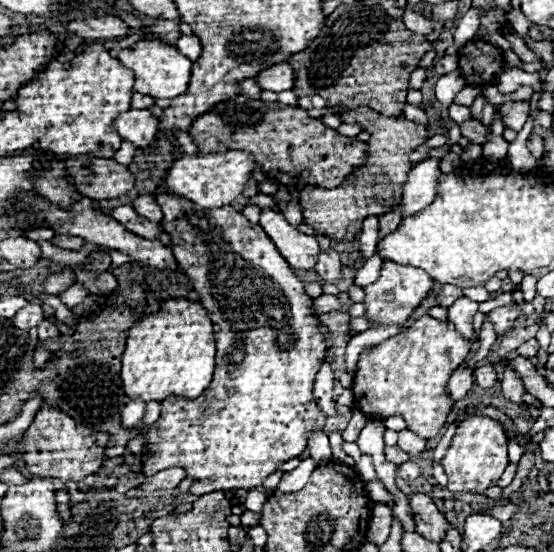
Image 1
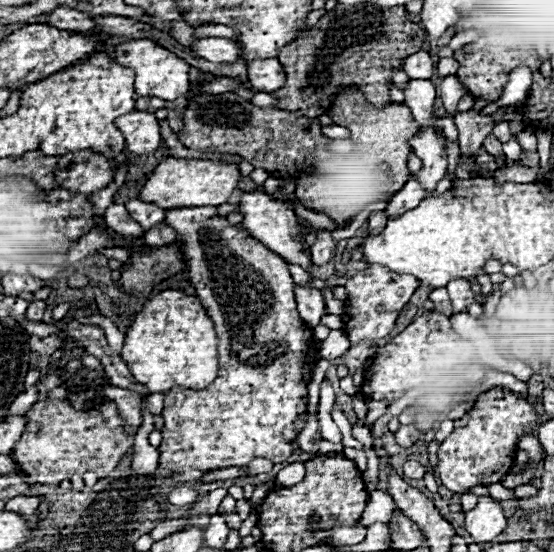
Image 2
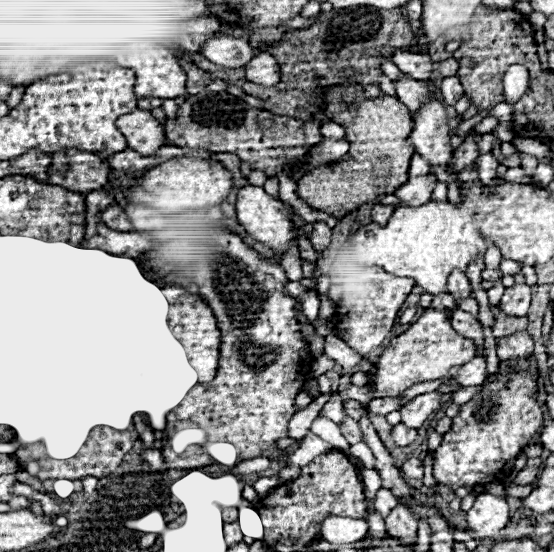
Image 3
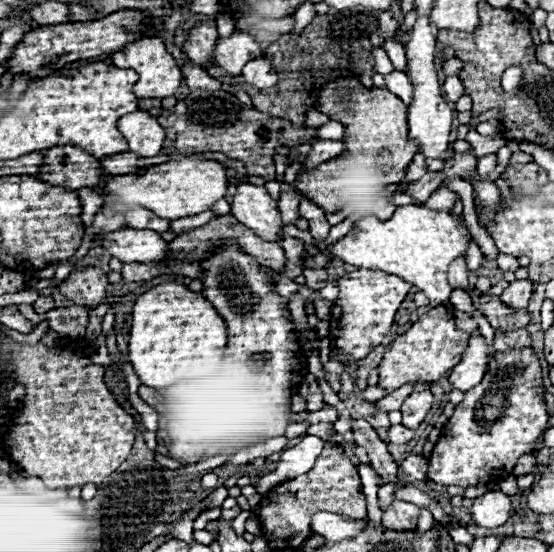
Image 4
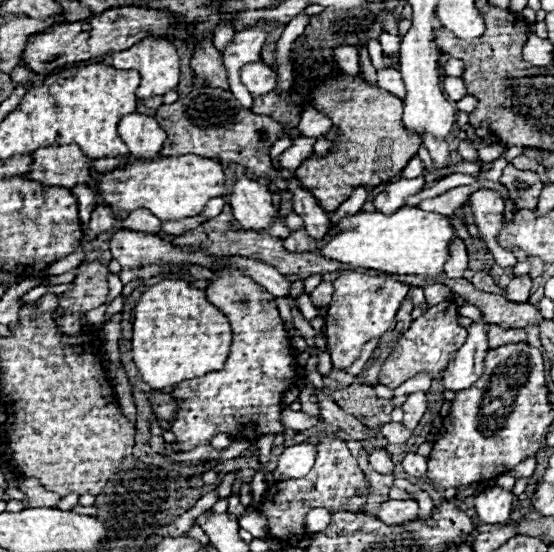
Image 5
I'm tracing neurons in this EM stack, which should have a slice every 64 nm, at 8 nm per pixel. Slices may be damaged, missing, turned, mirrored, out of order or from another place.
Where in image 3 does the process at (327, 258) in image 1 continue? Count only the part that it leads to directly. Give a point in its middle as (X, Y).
(321, 239)

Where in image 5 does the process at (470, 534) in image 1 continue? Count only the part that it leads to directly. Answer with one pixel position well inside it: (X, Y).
(493, 506)

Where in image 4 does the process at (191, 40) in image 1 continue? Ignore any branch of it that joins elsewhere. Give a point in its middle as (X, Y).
(232, 53)

